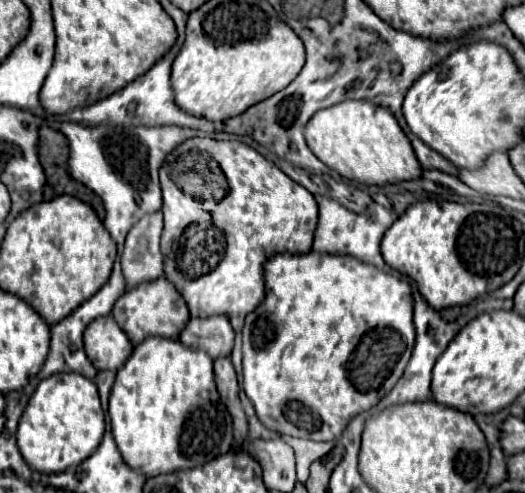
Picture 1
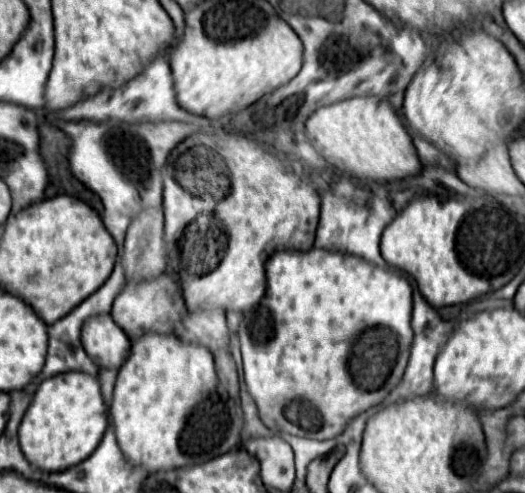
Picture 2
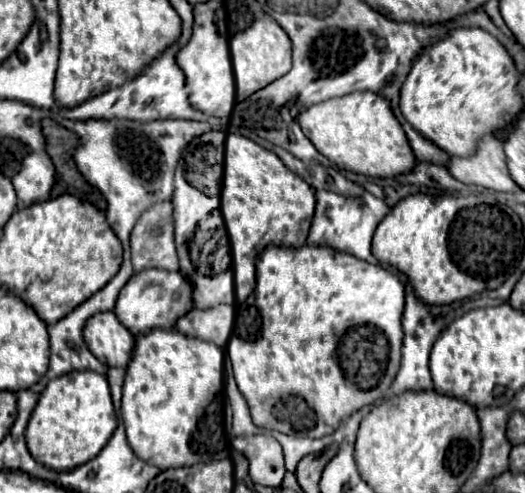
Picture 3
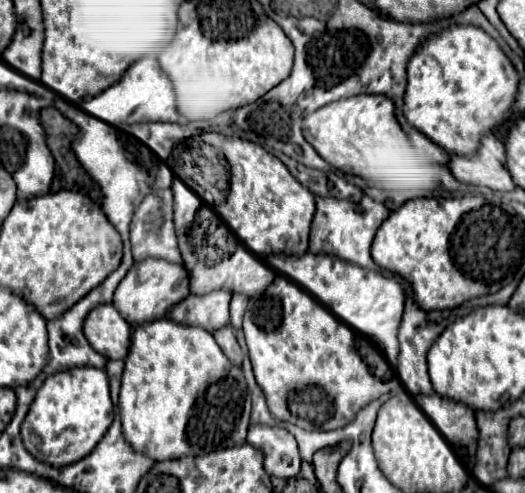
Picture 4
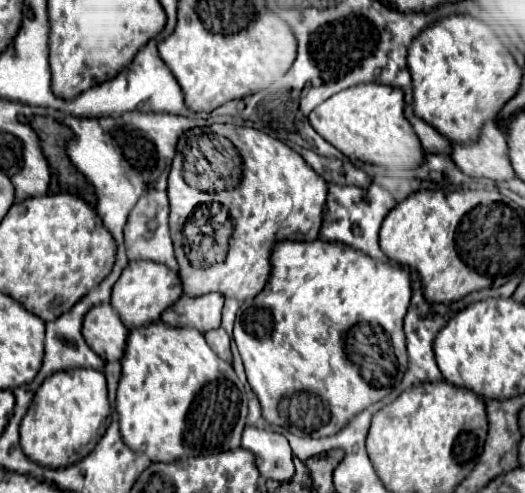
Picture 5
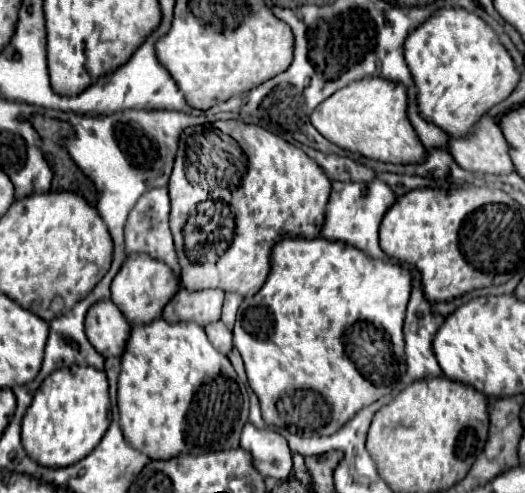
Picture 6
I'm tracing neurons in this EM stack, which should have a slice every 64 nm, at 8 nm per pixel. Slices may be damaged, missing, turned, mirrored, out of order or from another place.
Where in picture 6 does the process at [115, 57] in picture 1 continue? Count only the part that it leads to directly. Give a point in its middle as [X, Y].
[97, 11]

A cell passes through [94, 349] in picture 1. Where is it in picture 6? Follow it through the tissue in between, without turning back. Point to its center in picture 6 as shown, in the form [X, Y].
[108, 329]

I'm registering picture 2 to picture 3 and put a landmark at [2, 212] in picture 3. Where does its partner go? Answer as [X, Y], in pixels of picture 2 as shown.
[0, 212]

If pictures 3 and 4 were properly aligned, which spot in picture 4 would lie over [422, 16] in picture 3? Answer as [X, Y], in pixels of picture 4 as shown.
[422, 21]

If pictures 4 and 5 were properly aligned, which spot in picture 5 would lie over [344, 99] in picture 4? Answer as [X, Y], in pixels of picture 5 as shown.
[350, 92]

